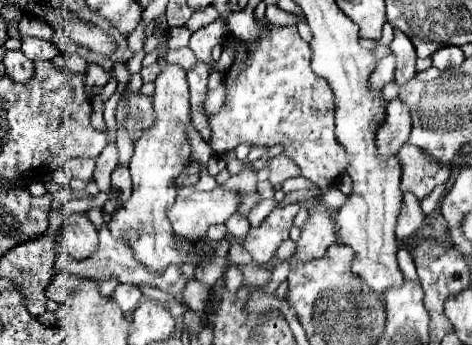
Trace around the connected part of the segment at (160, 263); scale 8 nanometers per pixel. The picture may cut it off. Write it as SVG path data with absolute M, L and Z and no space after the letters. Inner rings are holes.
M156 31L160 43L158 43L158 49L162 49L160 53L160 67L164 69L158 79L154 81L156 85L156 91L152 95L152 101L154 101L154 113L156 113L156 123L152 129L144 131L144 135L140 137L140 141L136 143L134 147L134 155L132 155L132 161L130 161L130 175L132 175L132 197L122 205L122 209L118 209L114 215L112 215L112 221L108 223L110 231L114 237L122 239L132 251L134 251L134 259L138 263L142 263L144 267L148 267L150 271L154 273L160 273L164 271L168 265L180 265L180 263L194 263L198 265L202 259L192 251L192 253L182 253L174 247L174 231L172 231L172 225L168 223L168 217L166 217L166 211L168 207L172 207L172 203L176 201L176 177L184 171L186 163L190 161L190 141L188 141L188 121L190 121L190 107L188 107L188 97L190 97L190 91L188 91L188 83L186 83L186 73L180 71L180 67L176 65L168 65L164 61L164 55L166 55L166 33L164 31ZM128 231L136 231L136 237L130 237Z

